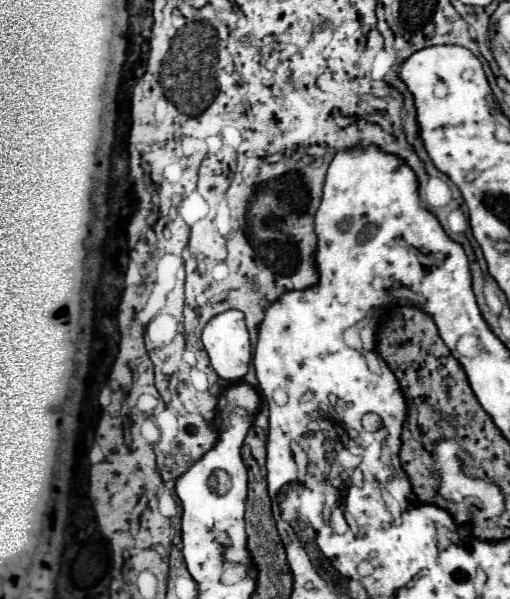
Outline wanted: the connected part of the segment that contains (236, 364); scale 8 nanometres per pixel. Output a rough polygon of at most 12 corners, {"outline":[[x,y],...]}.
{"outline":[[242,311],[212,317],[202,343],[222,379],[248,373],[252,345]]}

